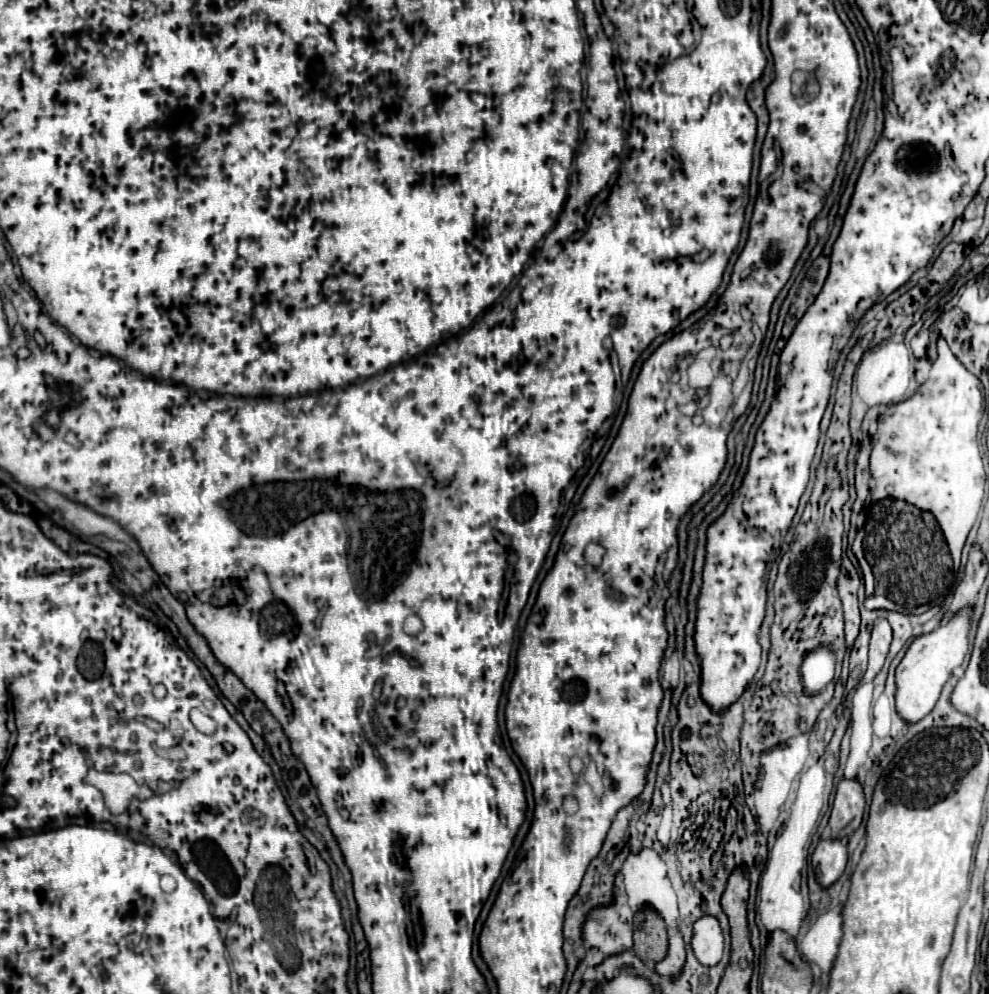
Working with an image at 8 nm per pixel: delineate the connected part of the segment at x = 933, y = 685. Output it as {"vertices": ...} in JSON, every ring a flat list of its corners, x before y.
{"vertices":[[962,609,956,615,942,621,934,631,920,635,912,641,904,659,896,667,896,687,898,687,896,709,902,715,902,719,914,723,914,721,920,721,924,715,928,715,934,709,938,695,940,695,946,679,950,677,950,671,954,671,956,665,962,665,964,655,970,647,970,639,968,639,970,621,972,621,972,611]]}

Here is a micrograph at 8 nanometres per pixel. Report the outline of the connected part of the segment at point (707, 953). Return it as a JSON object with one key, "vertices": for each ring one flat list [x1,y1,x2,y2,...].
{"vertices":[[706,915,694,923,692,949,696,949,696,959,702,965,712,967,714,963,720,961,722,949,724,949,724,939,722,939,720,925,714,917]]}

